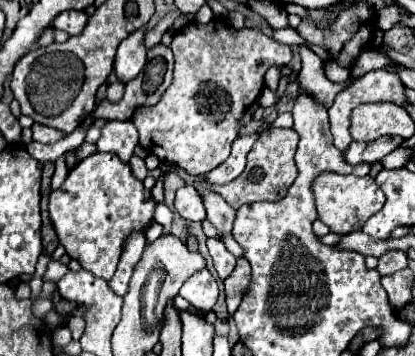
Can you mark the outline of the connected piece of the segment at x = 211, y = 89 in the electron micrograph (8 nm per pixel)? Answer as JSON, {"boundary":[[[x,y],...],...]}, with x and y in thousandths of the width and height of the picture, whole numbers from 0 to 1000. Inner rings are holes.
{"boundary":[[[516,51],[501,67],[448,67],[434,90],[419,96],[410,135],[424,169],[419,225],[376,298],[366,298],[361,309],[333,309],[333,320],[323,320],[323,354],[337,376],[337,410],[376,433],[390,455],[419,455],[453,489],[496,489],[554,438],[559,399],[578,376],[578,331],[593,303],[617,287],[636,247],[636,202],[651,185],[694,180],[704,163],[704,140],[699,129],[675,124],[622,84],[559,84],[545,51]]]}

